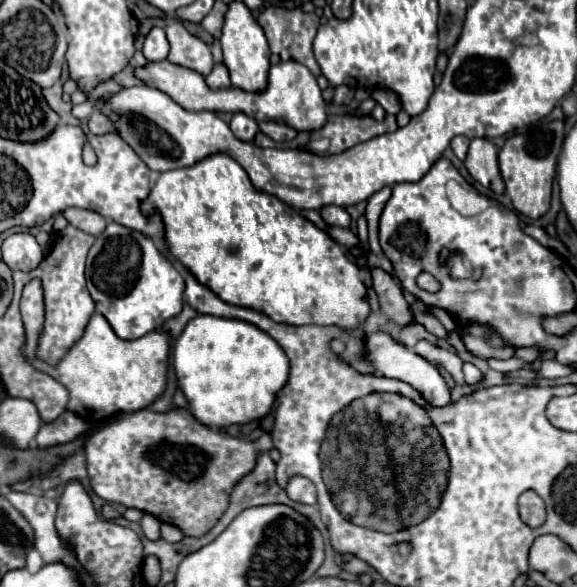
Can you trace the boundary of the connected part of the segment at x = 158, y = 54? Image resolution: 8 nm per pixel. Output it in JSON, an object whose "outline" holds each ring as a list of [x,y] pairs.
{"outline":[[[154,27],[148,37],[146,37],[146,43],[144,43],[144,57],[148,61],[166,61],[168,57],[168,51],[170,51],[170,43],[166,39],[165,30],[162,27]]]}

